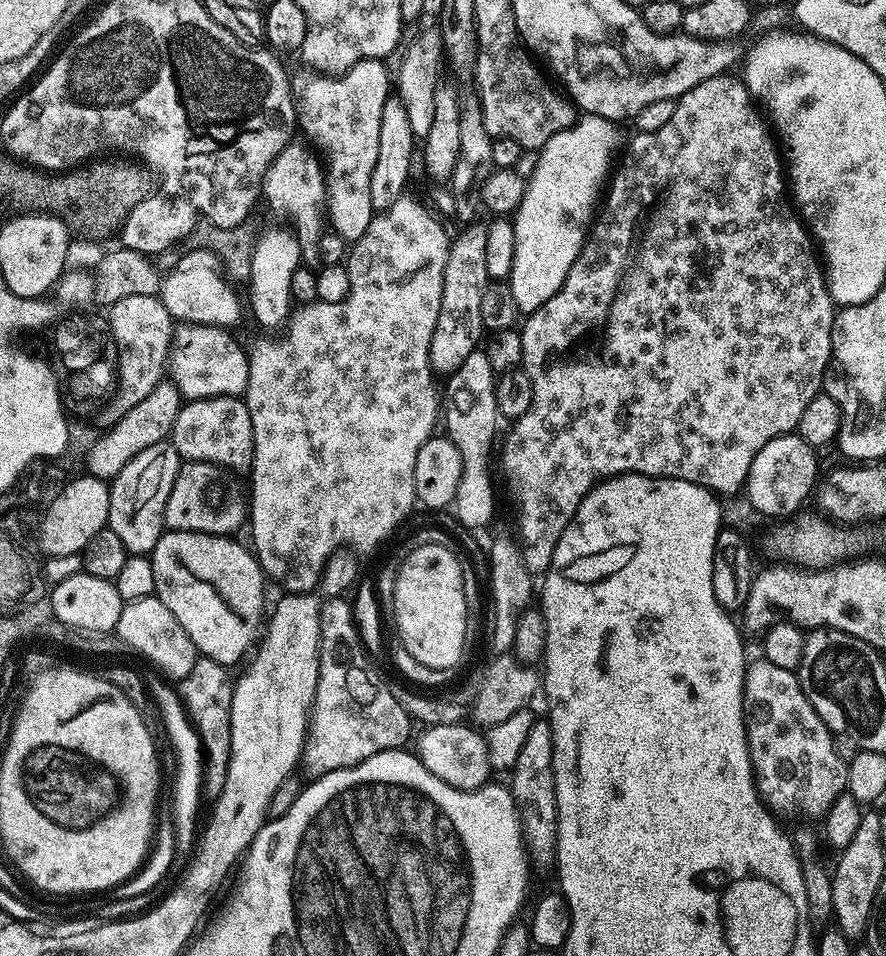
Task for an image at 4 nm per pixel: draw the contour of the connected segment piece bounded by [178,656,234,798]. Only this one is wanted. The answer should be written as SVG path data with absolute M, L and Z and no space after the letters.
M200 656L194 662L194 670L184 680L179 681L178 691L183 700L184 709L188 711L188 719L200 735L200 743L204 746L204 786L209 797L219 796L226 782L226 770L230 759L230 706L234 676L231 676L225 665L214 662L210 658Z

